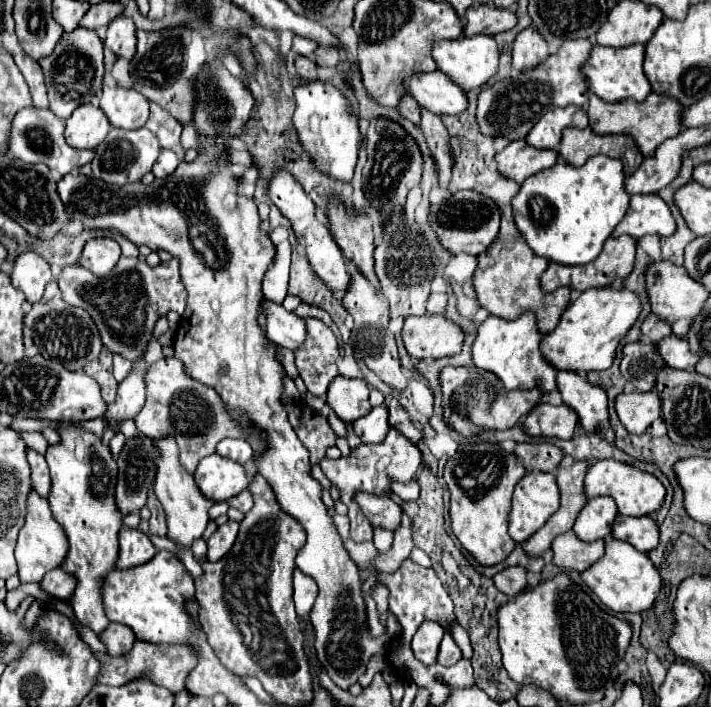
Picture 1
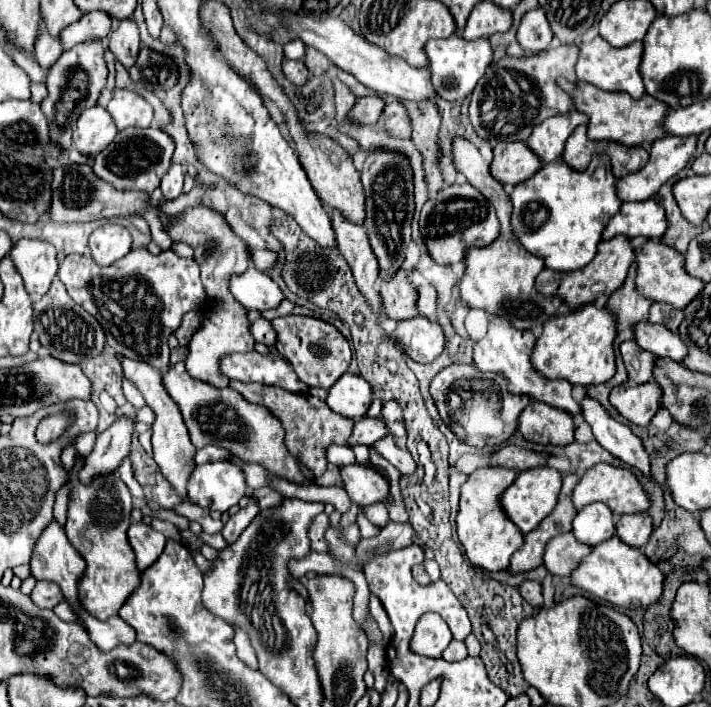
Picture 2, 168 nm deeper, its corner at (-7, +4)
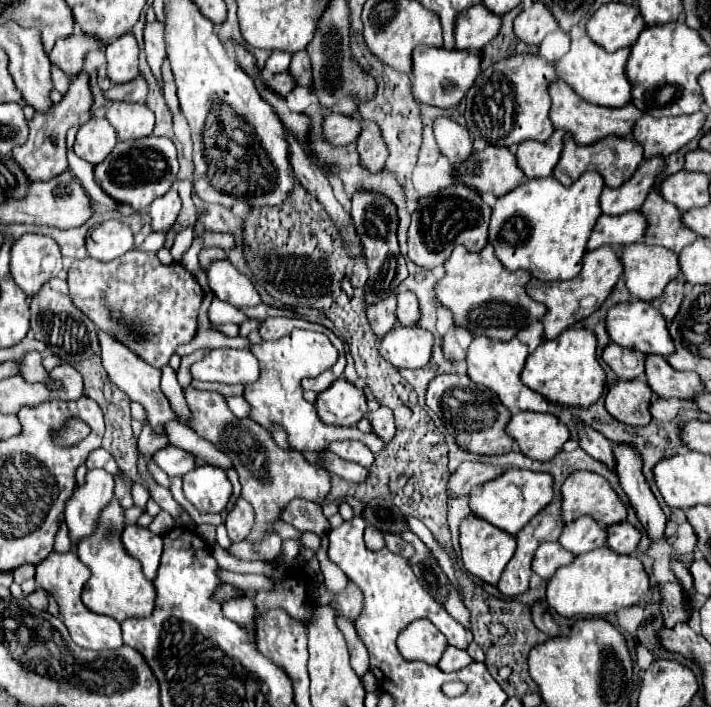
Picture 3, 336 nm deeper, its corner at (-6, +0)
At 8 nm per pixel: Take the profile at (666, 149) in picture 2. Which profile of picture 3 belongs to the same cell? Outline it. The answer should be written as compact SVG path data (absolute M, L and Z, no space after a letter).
M648 159L622 187L604 187L600 195L600 209L604 215L622 215L642 207L648 191L654 185L654 177L664 169L664 159Z

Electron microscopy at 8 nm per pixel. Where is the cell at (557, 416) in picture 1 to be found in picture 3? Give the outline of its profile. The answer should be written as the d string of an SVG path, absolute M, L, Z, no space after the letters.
M518 411L512 413L506 433L516 441L518 449L536 461L548 461L570 439L570 431L552 413Z

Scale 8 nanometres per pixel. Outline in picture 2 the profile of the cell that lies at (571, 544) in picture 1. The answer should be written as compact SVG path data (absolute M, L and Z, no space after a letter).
M563 533L547 543L543 563L549 573L563 577L563 575L571 575L575 567L579 567L581 559L587 557L591 551L593 547L579 543L573 533Z

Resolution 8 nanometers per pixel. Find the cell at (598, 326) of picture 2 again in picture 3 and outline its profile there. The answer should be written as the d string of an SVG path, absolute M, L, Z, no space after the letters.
M584 327L566 329L554 341L542 341L540 347L526 359L520 381L540 393L548 403L562 407L590 407L604 391L606 373L596 361L596 335Z

